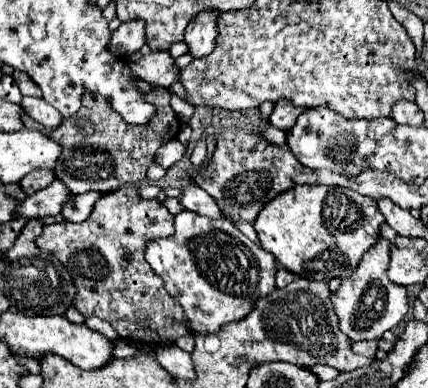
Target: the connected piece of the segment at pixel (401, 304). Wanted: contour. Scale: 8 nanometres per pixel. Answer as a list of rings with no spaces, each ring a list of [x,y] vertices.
[[[380,236],[380,242],[364,254],[360,266],[352,270],[346,278],[342,278],[342,286],[332,294],[334,310],[340,318],[340,330],[352,340],[376,340],[386,330],[392,330],[402,322],[408,312],[408,294],[404,286],[396,286],[388,278],[388,262],[390,262],[390,240]]]

